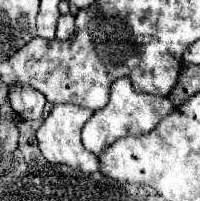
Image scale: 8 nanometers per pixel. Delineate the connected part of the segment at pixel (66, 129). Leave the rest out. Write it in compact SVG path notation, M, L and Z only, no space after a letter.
M66 103L66 105L54 105L50 115L46 117L46 121L42 123L42 127L38 129L36 133L36 139L38 139L38 145L40 145L40 151L42 155L54 163L54 165L68 165L72 169L78 169L82 173L96 173L98 171L98 161L96 161L96 155L92 151L88 151L82 141L80 141L80 133L82 133L82 127L84 123L92 117L92 109L88 107L80 107L80 105L74 105L74 103Z

